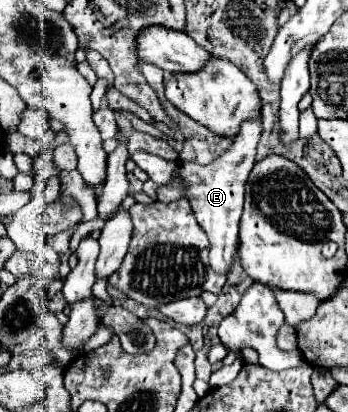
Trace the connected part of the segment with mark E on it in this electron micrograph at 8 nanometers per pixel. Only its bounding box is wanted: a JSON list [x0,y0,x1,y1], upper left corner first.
[131,120,261,274]

